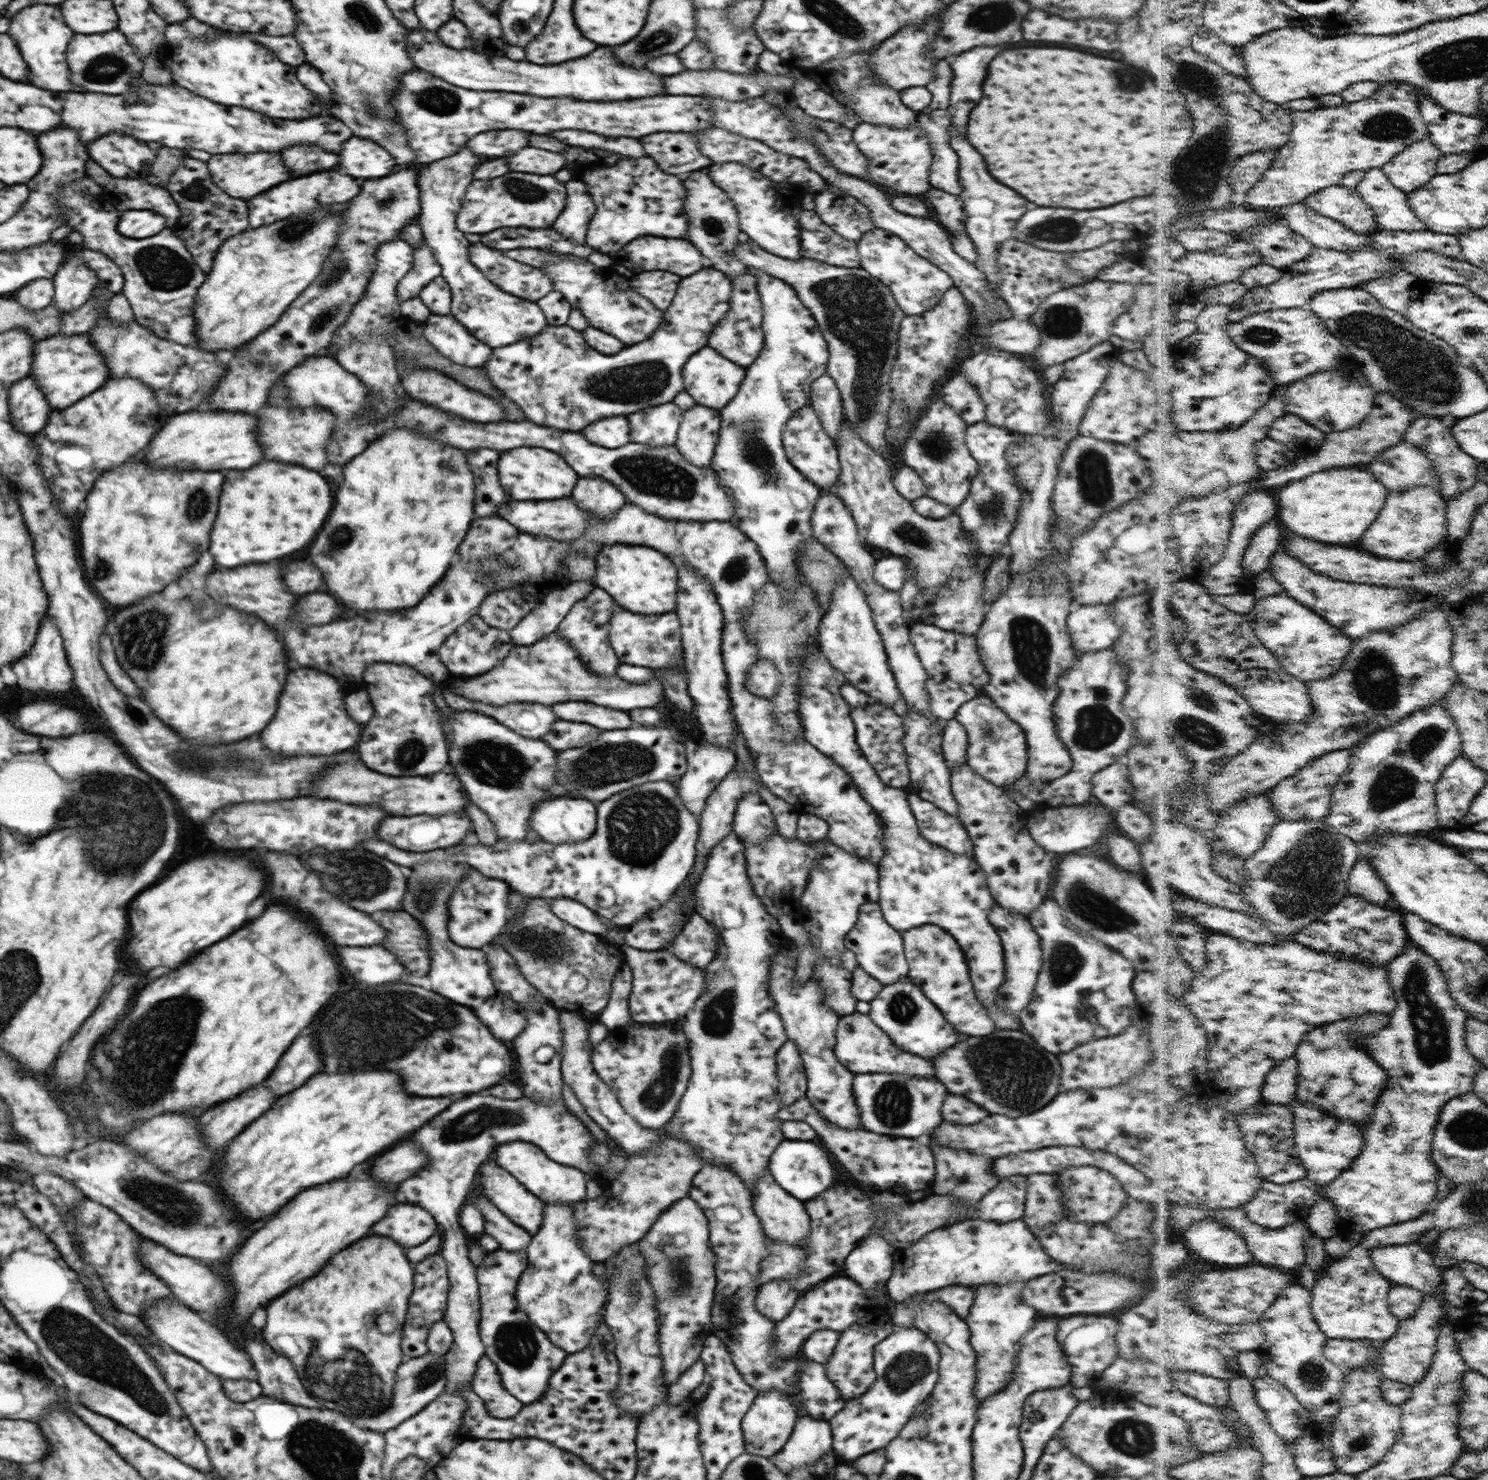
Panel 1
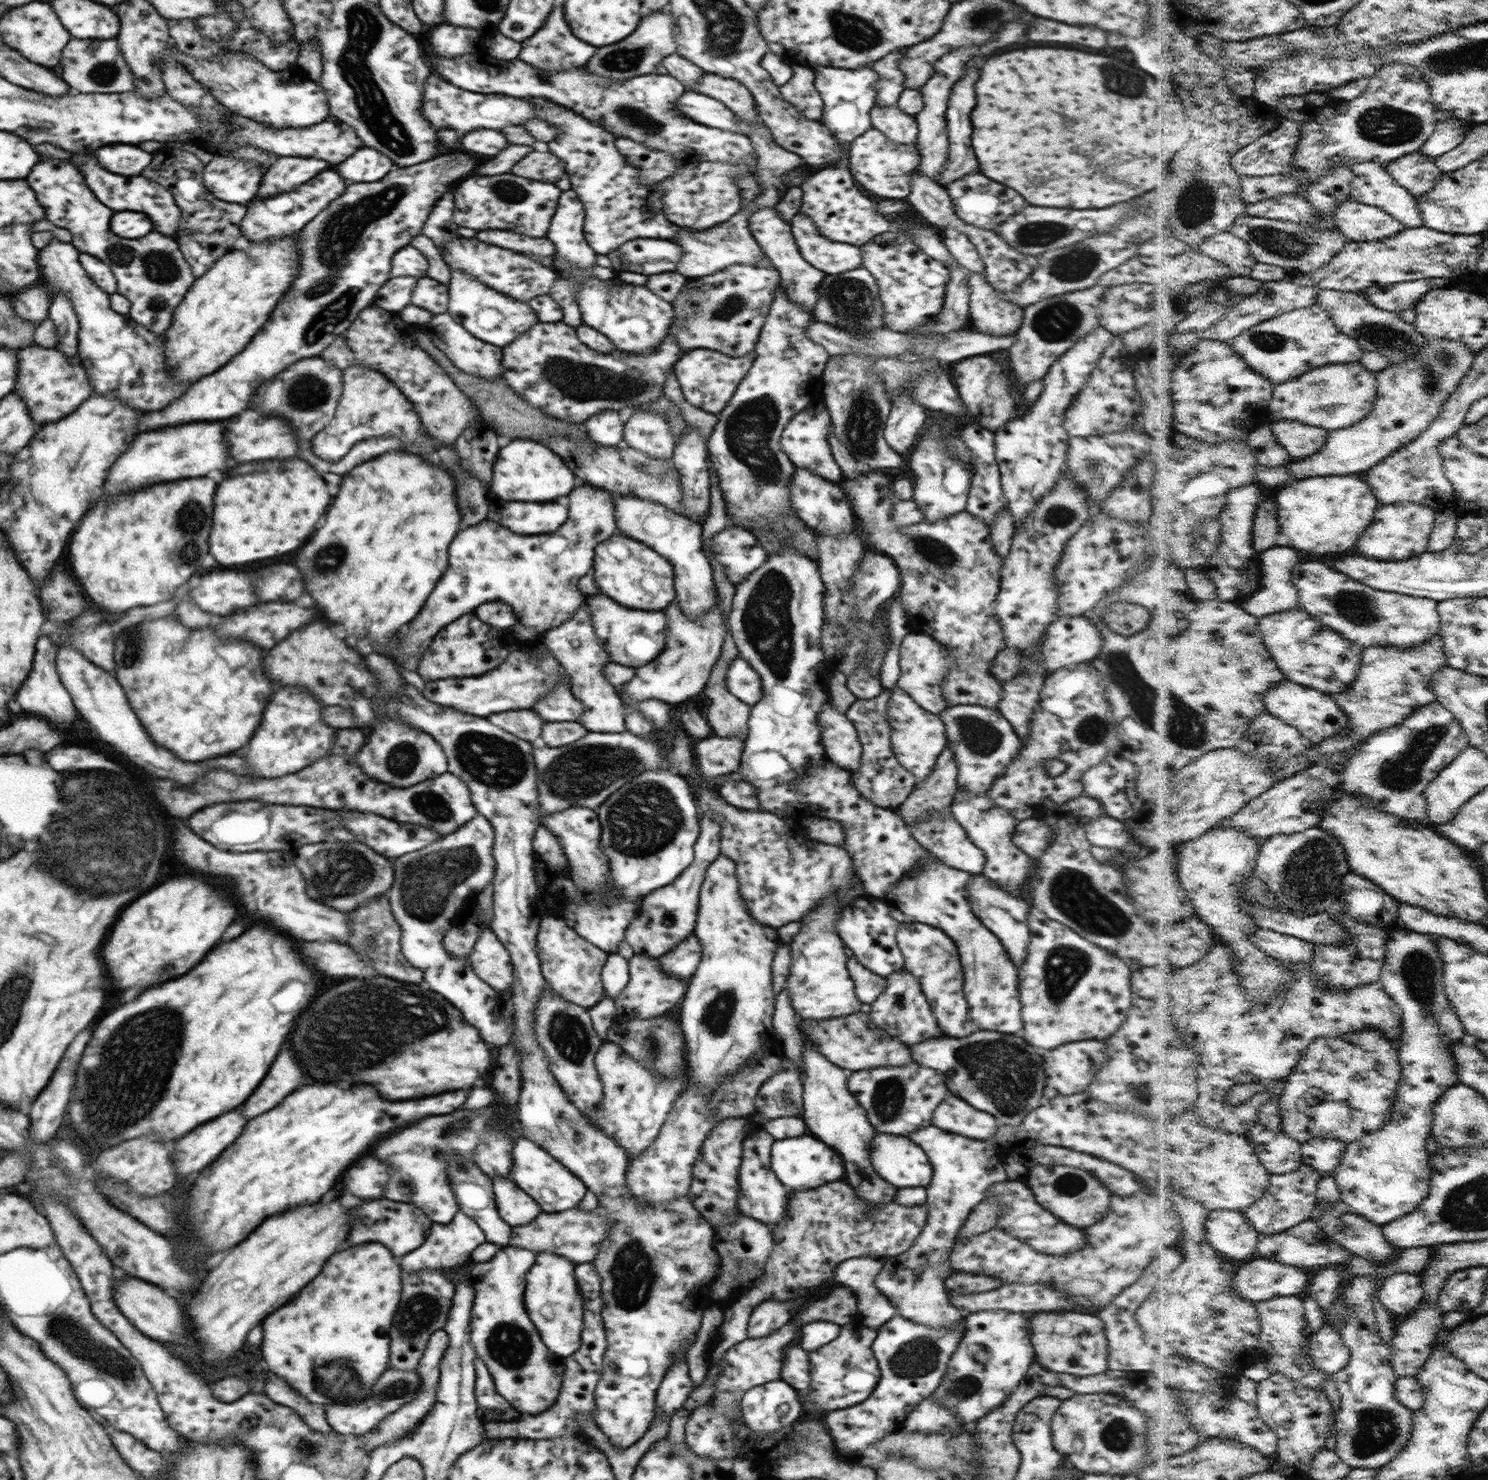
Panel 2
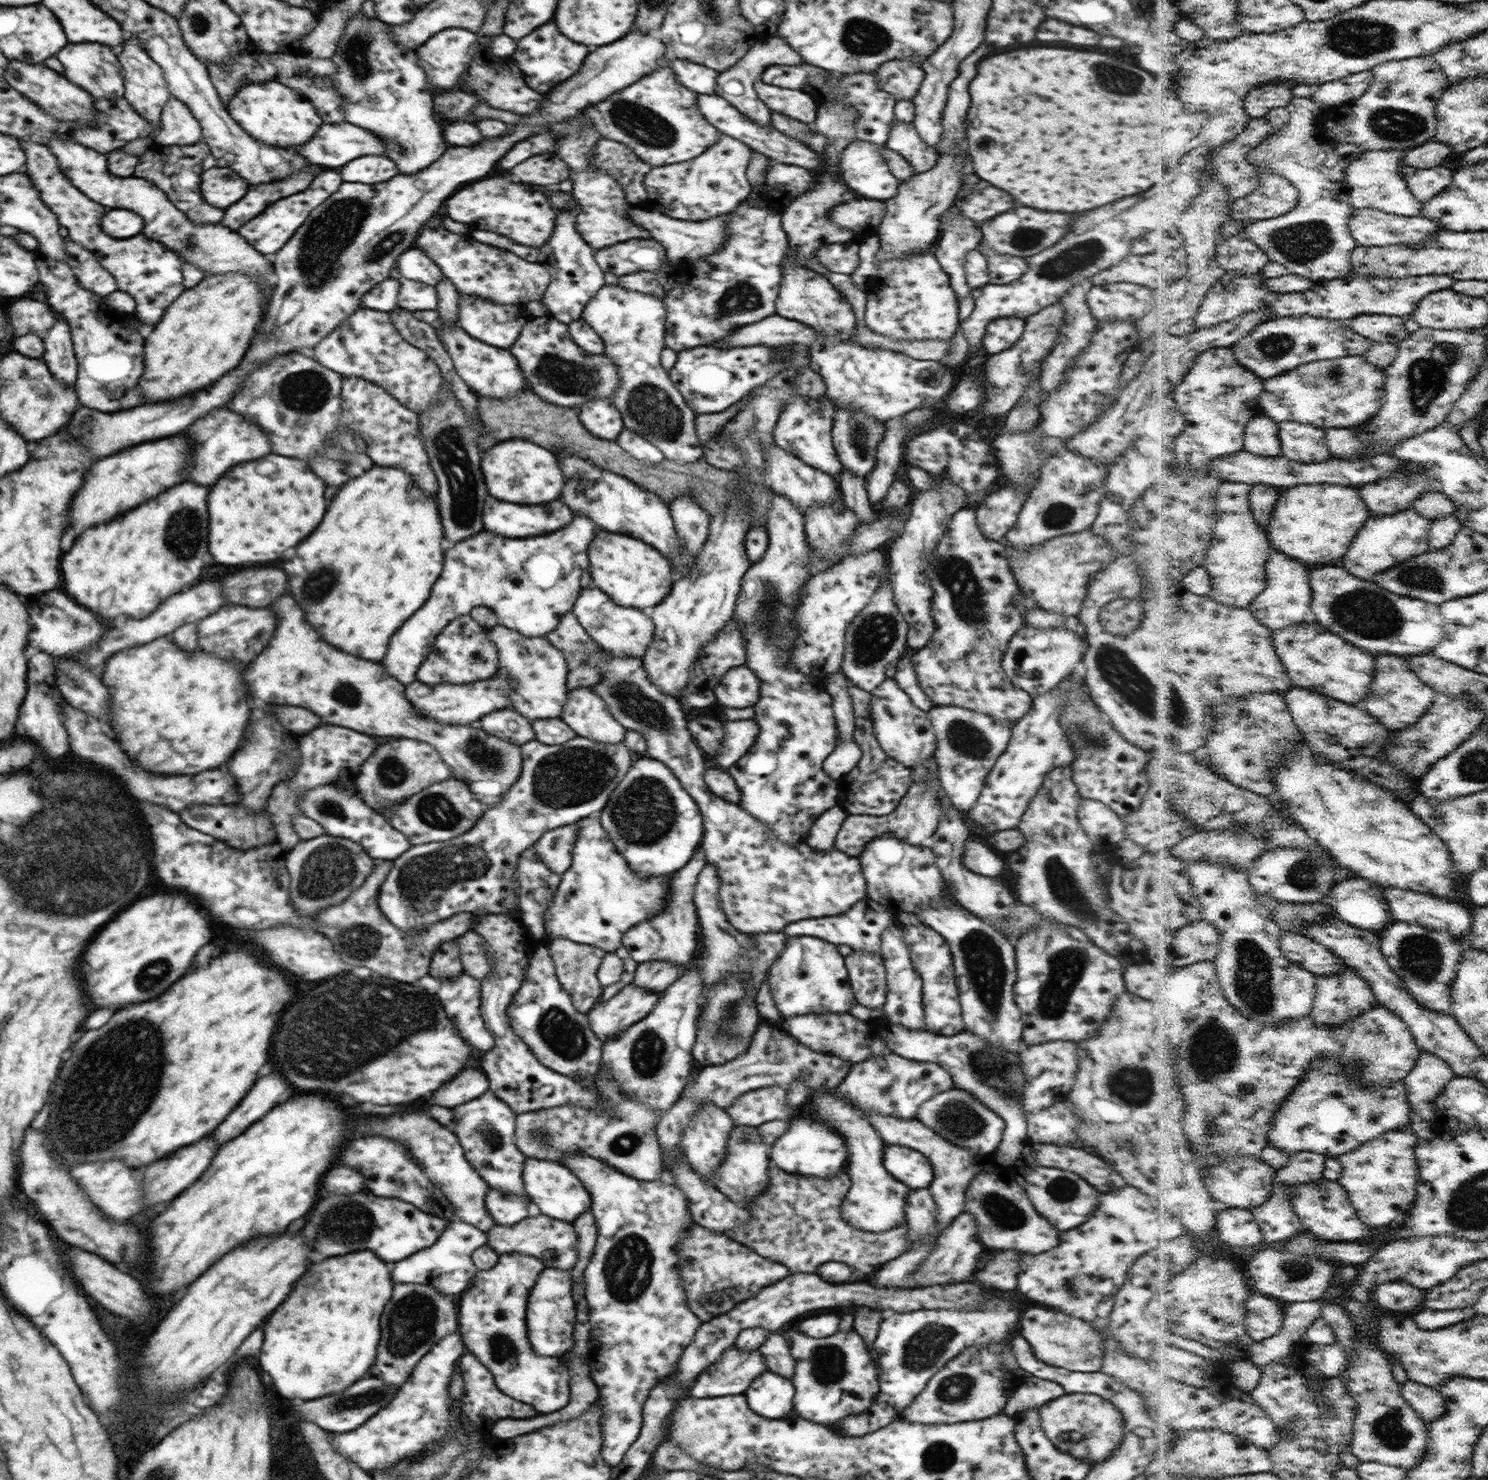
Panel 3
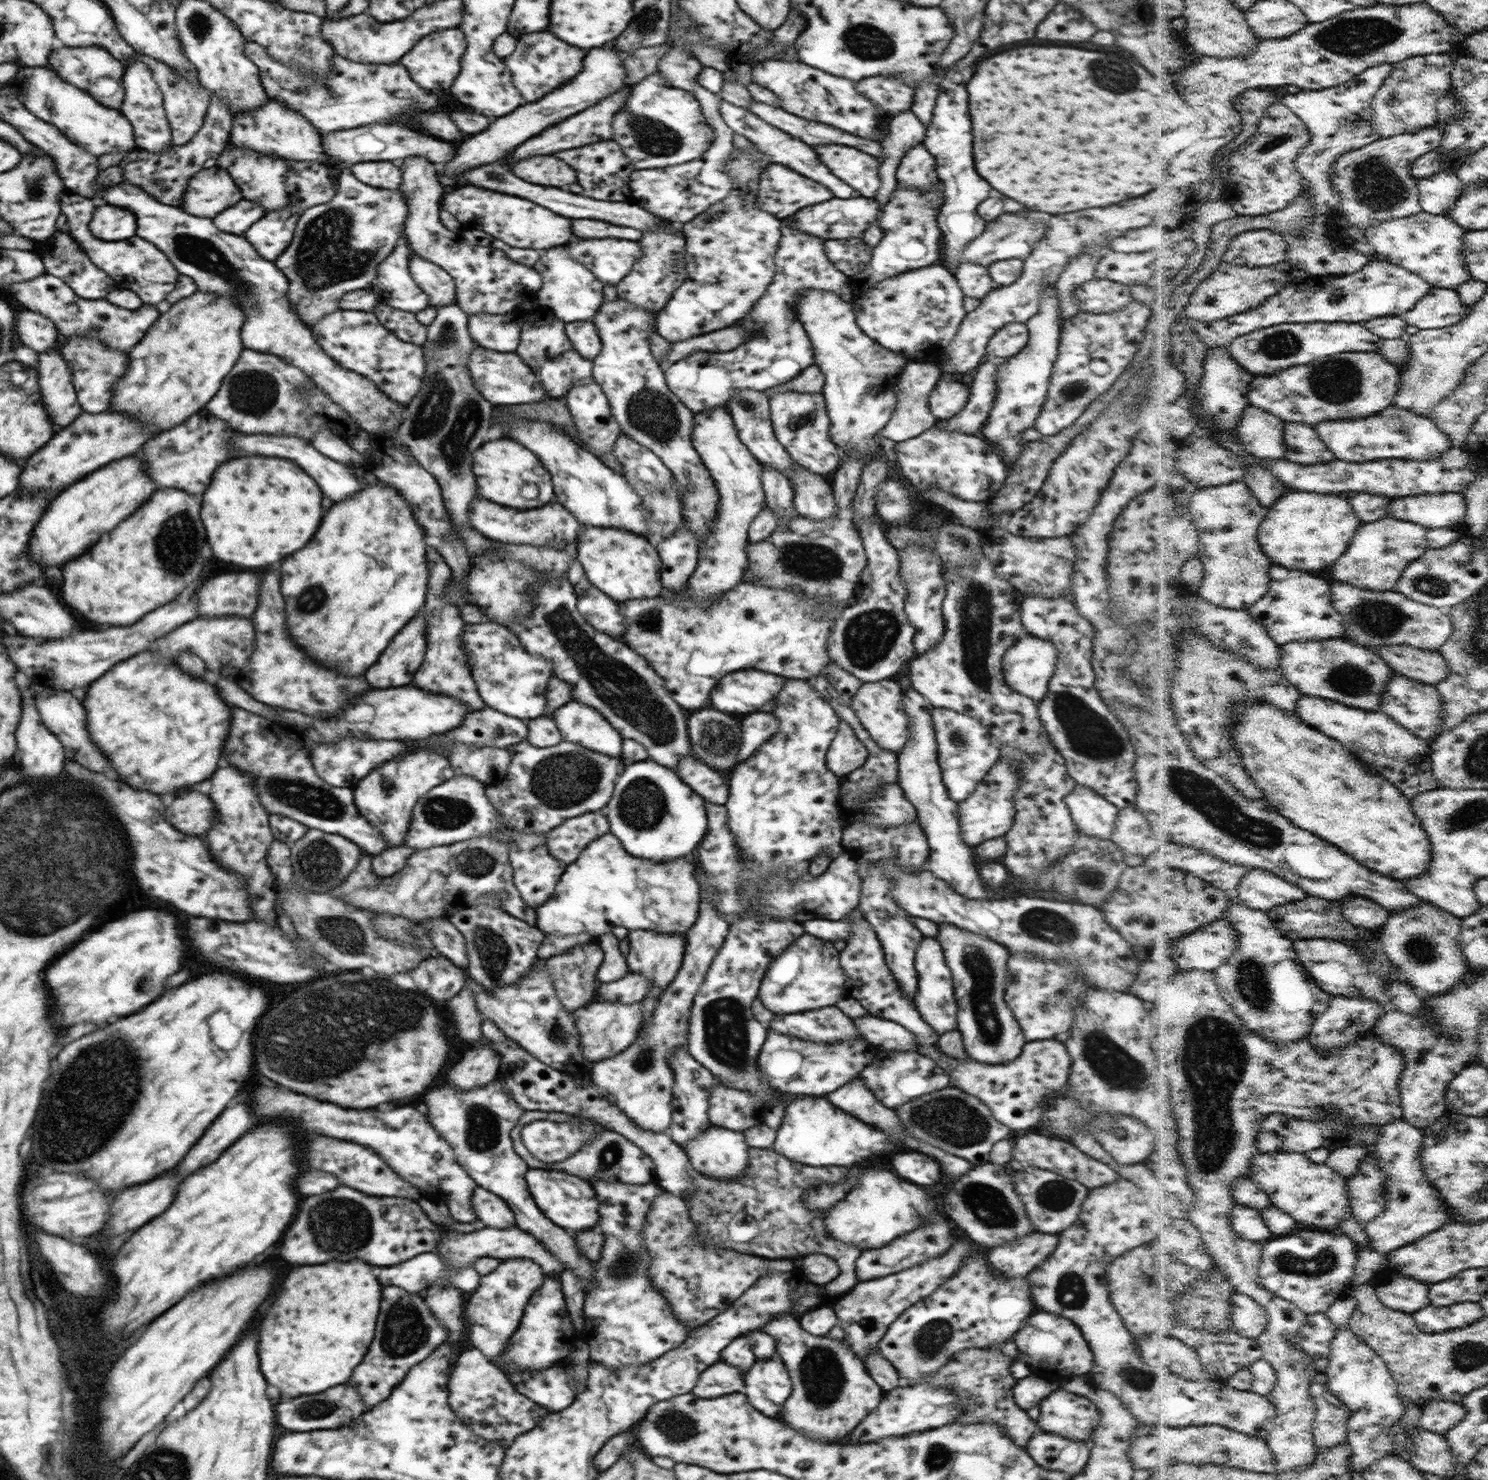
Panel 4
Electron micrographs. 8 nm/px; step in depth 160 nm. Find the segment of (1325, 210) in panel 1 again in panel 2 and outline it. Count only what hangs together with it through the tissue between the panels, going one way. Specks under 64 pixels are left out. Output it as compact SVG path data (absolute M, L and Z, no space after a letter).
M1356 201L1342 203L1337 210L1337 226L1351 241L1368 242L1396 236L1407 226L1379 206Z

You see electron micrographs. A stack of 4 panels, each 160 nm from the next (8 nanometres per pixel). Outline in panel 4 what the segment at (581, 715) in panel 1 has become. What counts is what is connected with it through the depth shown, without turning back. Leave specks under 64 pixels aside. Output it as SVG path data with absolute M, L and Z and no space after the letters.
M492 621L466 623L466 630L460 640L467 654L468 667L478 694L486 706L522 720L542 716L548 683L554 677L552 663L541 656L528 654L512 631Z

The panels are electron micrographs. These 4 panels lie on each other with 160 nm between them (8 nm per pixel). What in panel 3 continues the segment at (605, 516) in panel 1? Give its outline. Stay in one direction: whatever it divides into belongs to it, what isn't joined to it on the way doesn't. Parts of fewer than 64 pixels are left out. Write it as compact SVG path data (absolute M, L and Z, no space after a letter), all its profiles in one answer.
M574 514L572 517L572 524L568 524L566 528L562 528L562 530L558 530L558 532L553 532L550 536L538 536L538 538L516 538L516 540L512 540L512 538L502 538L502 536L496 536L496 534L492 534L492 532L484 532L484 530L480 531L478 534L473 534L470 538L465 538L460 542L457 542L452 548L449 548L444 553L443 560L443 569L441 572L441 576L439 579L433 584L432 592L430 593L430 598L428 601L424 603L424 606L420 608L420 610L416 610L416 613L412 618L408 618L408 622L404 622L404 626L400 626L400 630L392 636L392 640L390 640L390 644L388 644L388 654L385 654L386 658L384 658L384 662L380 662L379 664L384 664L384 669L386 669L387 673L392 675L392 678L395 678L398 682L402 682L402 684L410 684L410 682L414 682L416 680L416 672L418 672L418 668L422 666L424 660L426 660L427 656L430 654L430 651L433 649L432 644L434 644L435 638L454 620L458 620L464 616L468 616L472 611L472 608L476 606L484 606L488 609L491 609L498 617L498 622L500 622L501 626L505 628L514 630L516 633L522 634L526 637L545 637L546 634L552 633L552 630L556 630L558 628L558 622L560 619L564 618L566 614L570 614L573 612L574 603L578 599L578 595L580 594L581 588L581 576L584 572L588 572L588 554L586 554L586 548L588 548L588 544L590 544L590 540L594 538L596 532L602 530L601 526L598 526L589 515Z

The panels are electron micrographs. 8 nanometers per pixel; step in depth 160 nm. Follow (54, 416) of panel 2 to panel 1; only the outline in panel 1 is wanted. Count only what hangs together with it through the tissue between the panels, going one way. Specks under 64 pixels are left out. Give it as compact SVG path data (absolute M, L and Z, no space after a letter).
M88 333L56 334L35 342L30 375L43 390L52 411L66 409L81 398L96 392L109 380L109 370Z

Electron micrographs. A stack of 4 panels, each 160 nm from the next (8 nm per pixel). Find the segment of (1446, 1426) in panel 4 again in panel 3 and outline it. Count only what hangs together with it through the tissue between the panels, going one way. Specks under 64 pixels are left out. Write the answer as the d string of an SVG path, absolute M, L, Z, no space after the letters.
M1409 1380L1403 1387L1403 1395L1428 1423L1444 1418L1449 1411L1443 1392L1421 1382Z

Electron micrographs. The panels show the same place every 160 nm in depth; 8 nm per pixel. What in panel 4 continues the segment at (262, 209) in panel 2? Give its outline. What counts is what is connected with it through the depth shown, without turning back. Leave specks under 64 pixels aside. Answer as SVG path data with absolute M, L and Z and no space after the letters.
M292 208L268 212L262 220L252 224L250 230L242 235L248 238L258 255L275 262L290 246L298 218L300 214L292 212Z

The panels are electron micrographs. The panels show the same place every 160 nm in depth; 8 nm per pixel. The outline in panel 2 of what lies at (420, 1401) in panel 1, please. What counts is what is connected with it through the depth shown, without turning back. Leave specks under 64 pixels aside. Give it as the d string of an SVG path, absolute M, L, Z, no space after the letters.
M388 1369L380 1375L378 1382L372 1385L371 1395L358 1402L358 1404L348 1404L348 1406L324 1406L326 1420L328 1424L336 1430L338 1434L363 1434L378 1428L379 1424L390 1414L395 1413L402 1405L406 1405L415 1399L416 1393L420 1388L421 1380L417 1369L415 1370L394 1370Z

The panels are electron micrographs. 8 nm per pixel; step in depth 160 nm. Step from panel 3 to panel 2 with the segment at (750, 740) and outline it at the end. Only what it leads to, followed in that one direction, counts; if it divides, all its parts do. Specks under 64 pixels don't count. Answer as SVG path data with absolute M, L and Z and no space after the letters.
M714 735L713 738L706 738L695 744L694 758L703 782L712 786L717 776L736 771L742 760L744 742L742 738L722 738Z

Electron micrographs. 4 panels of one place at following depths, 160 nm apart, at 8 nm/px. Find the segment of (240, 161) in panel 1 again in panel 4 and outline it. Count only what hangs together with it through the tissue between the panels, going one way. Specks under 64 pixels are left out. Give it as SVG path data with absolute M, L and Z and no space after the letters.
M215 165L194 173L186 186L182 200L184 212L213 219L222 210L240 202L242 194L228 171Z

